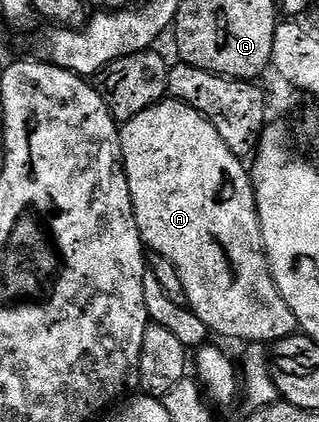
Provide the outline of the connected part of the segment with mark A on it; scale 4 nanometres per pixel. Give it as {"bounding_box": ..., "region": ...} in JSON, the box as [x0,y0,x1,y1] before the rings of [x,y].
{"bounding_box":[120,97,297,345],"region":[[[168,97],[150,109],[138,113],[138,117],[134,117],[130,122],[123,124],[120,127],[120,144],[124,158],[124,172],[130,189],[130,201],[134,209],[136,224],[140,230],[140,240],[144,242],[145,248],[149,252],[166,257],[166,261],[170,261],[170,265],[174,265],[174,269],[178,269],[178,277],[182,277],[182,285],[186,289],[188,307],[208,326],[209,332],[213,336],[221,335],[224,339],[241,339],[241,344],[244,345],[249,343],[275,345],[279,339],[297,334],[296,318],[286,305],[286,301],[274,281],[272,270],[268,264],[268,255],[264,251],[260,214],[256,208],[254,180],[249,168],[226,145],[226,141],[222,141],[219,126],[202,113],[198,113],[190,105],[178,103],[175,99]]]}

